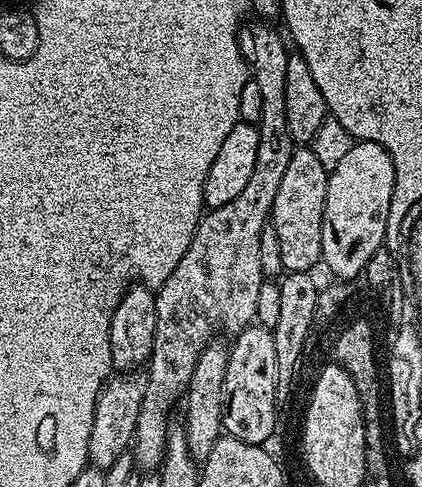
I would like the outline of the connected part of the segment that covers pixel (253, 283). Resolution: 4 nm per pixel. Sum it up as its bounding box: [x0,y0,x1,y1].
[130,19,294,471]

